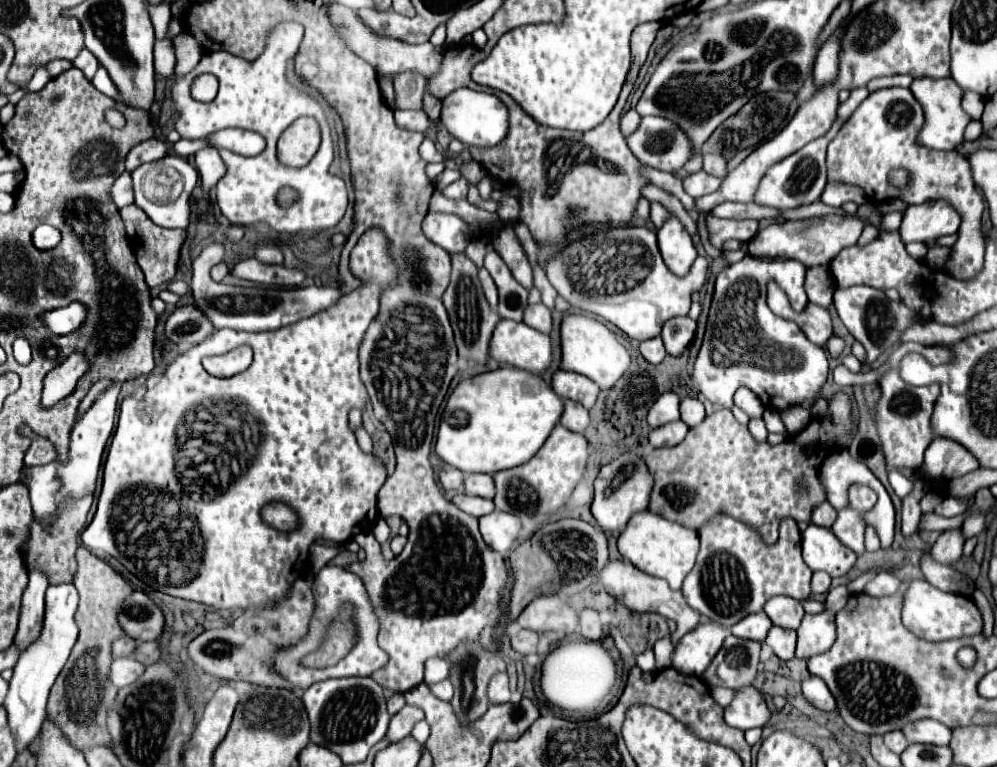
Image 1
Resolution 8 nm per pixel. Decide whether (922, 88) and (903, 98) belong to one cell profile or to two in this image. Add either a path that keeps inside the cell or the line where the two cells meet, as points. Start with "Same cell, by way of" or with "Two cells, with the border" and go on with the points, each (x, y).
Two cells, with the border (909, 89), (913, 92), (915, 99), (921, 104), (924, 113), (924, 123), (916, 138), (917, 145), (930, 150), (954, 151)

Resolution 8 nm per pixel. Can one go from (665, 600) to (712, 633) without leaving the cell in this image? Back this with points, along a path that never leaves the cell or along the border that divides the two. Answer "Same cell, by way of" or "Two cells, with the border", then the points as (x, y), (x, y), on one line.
Two cells, with the border (674, 648), (677, 647), (677, 643), (689, 631), (694, 631), (701, 621)

